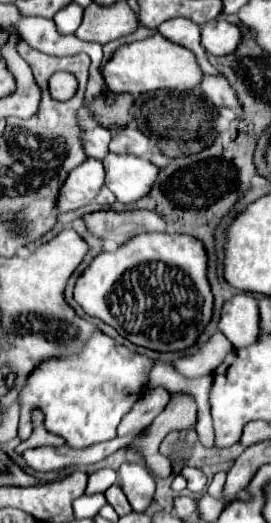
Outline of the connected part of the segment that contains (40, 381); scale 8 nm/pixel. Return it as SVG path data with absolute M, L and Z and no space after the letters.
M102 331L92 333L82 349L74 355L44 359L28 375L28 381L18 395L18 439L24 441L30 437L30 411L34 407L42 409L44 427L50 433L64 437L68 445L80 449L114 439L120 419L134 407L134 403L152 391L150 371L154 363L156 359L138 351L128 351L126 345L104 335Z

